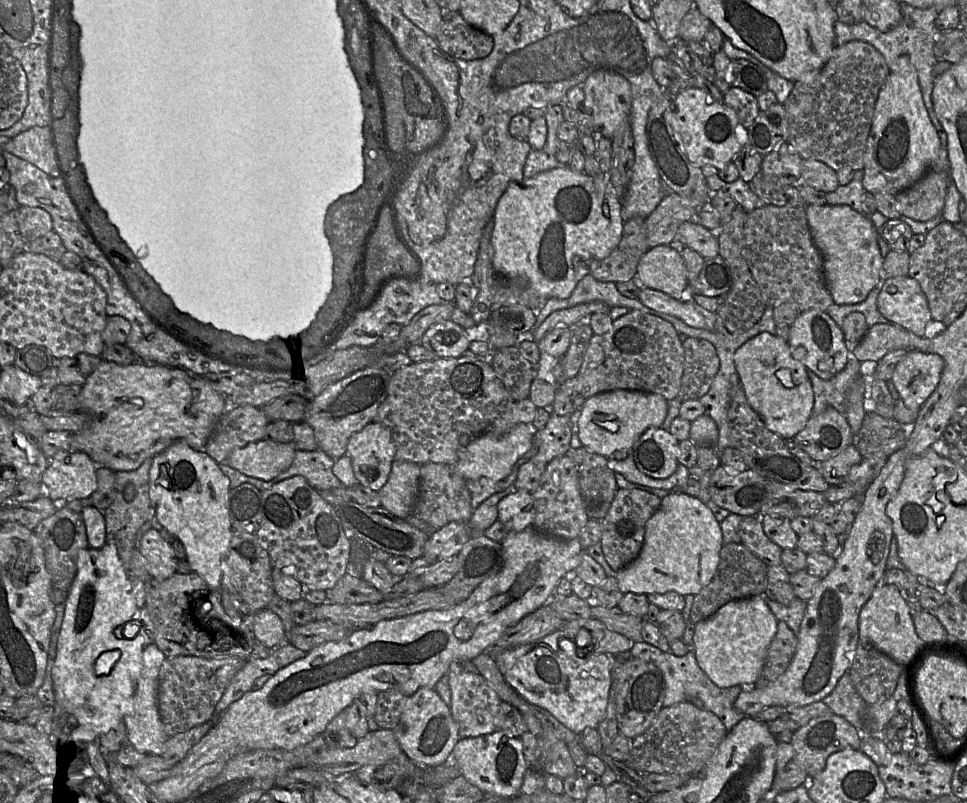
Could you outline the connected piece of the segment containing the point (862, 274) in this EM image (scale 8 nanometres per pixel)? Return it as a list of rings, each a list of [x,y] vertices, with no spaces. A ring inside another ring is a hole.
[[[806,205],[812,240],[823,258],[826,285],[834,304],[863,302],[882,279],[883,256],[877,242],[878,230],[870,218],[848,205]]]

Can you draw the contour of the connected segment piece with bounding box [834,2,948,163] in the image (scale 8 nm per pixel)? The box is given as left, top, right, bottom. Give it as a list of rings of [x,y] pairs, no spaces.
[[[904,2],[900,3],[900,10],[902,15],[901,22],[888,32],[881,32],[865,21],[855,25],[848,25],[839,20],[836,21],[834,24],[835,46],[841,46],[854,40],[867,42],[882,54],[889,69],[893,67],[894,62],[899,56],[907,55],[909,57],[910,63],[915,67],[918,74],[918,81],[925,107],[940,139],[940,150],[934,163],[948,162],[947,134],[936,117],[932,102],[932,93],[936,81],[933,70],[937,63],[933,48],[938,35],[943,33],[935,26],[935,20],[939,11],[933,7],[926,9],[916,8]]]

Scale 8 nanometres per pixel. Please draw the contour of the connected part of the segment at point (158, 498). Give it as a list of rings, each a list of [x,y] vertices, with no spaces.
[[[184,441],[174,442],[151,459],[149,496],[155,509],[155,517],[164,528],[182,541],[191,570],[209,585],[212,590],[209,594],[212,605],[210,616],[215,616],[214,625],[217,625],[217,630],[224,632],[229,631],[224,626],[236,631],[244,630],[241,616],[230,617],[226,613],[220,592],[224,558],[234,533],[228,509],[231,488],[230,480],[222,472],[219,463],[204,450],[195,450]]]

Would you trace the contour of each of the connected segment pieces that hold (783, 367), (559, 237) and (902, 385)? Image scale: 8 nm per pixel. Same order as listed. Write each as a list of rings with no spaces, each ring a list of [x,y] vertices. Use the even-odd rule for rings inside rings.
[[[762,332],[738,348],[734,354],[734,362],[747,402],[761,417],[767,429],[783,439],[793,439],[812,417],[814,392],[806,366],[792,356],[788,342],[768,332]]]
[[[601,135],[597,136],[600,174],[595,177],[590,177],[585,173],[576,173],[568,166],[563,166],[544,171],[531,178],[524,179],[521,182],[509,183],[505,192],[497,202],[493,214],[493,231],[491,235],[491,246],[493,250],[492,264],[497,275],[509,279],[518,278],[523,280],[526,285],[542,299],[565,299],[572,294],[578,282],[585,275],[590,273],[591,266],[594,262],[598,262],[612,253],[621,241],[624,221],[621,218],[621,199],[616,195],[616,191],[610,181],[611,147],[612,143],[609,138]]]
[[[909,350],[891,378],[906,407],[912,411],[921,409],[937,388],[944,367],[945,361],[938,354]]]

